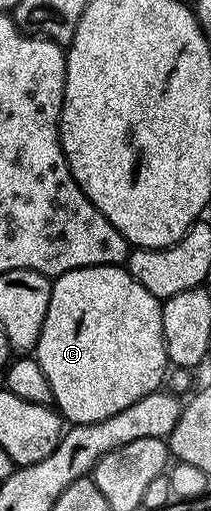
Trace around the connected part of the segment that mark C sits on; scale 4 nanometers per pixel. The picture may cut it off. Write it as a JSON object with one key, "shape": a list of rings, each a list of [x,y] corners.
{"shape":[[[117,265],[74,269],[52,280],[45,327],[41,327],[33,356],[48,380],[58,412],[68,422],[84,425],[109,419],[109,415],[117,415],[117,411],[125,411],[125,407],[137,403],[137,399],[156,392],[162,381],[164,384],[169,362],[161,331],[162,310],[160,298],[145,291],[126,268]]]}

